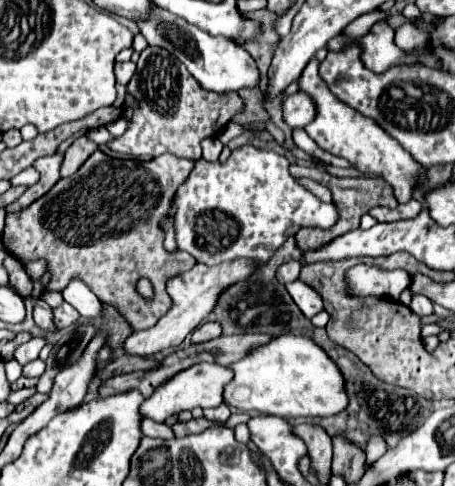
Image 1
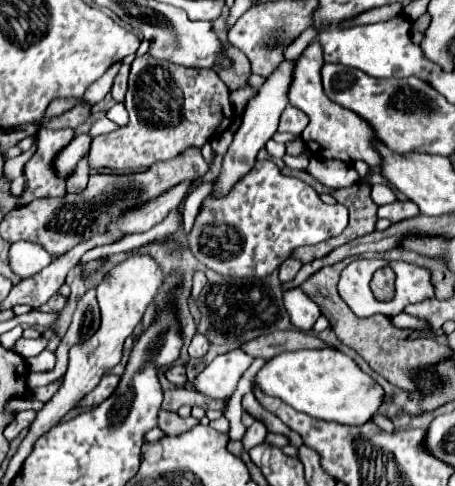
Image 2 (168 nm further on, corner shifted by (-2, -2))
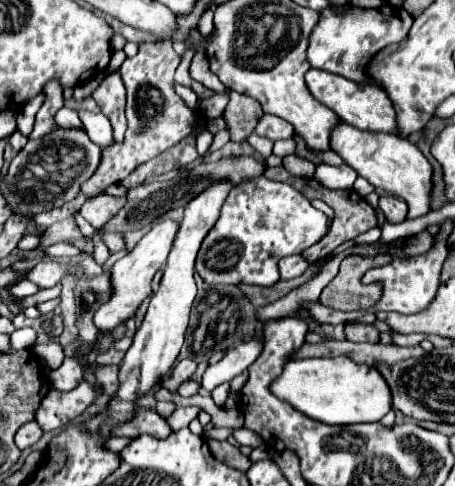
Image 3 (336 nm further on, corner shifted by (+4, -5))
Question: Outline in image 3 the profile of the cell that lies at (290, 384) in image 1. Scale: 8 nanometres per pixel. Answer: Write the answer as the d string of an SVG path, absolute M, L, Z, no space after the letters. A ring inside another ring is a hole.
M348 357L292 359L272 383L272 393L294 405L300 413L328 425L380 421L392 409L390 387L378 369L356 363Z

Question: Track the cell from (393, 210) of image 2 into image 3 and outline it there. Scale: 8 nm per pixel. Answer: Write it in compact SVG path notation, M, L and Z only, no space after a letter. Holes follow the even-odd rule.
M382 195L380 197L380 209L386 213L386 217L388 217L390 223L404 221L406 213L408 213L408 205L402 199L392 197L392 195Z

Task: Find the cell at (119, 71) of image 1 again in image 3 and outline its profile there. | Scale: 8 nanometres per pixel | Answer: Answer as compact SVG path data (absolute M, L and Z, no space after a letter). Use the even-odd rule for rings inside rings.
M120 73L106 75L102 83L96 87L92 93L94 101L98 103L100 111L110 119L112 131L114 131L114 141L122 143L124 141L124 131L126 131L126 87L122 83Z

